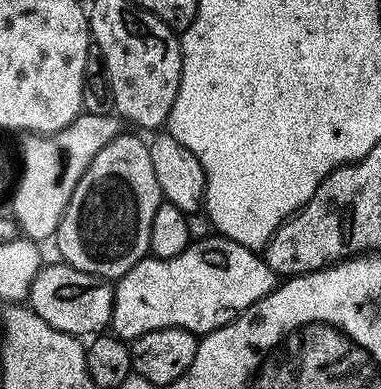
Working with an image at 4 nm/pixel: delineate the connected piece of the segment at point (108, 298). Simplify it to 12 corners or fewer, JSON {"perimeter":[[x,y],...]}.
{"perimeter":[[62,263],[40,268],[29,308],[82,338],[110,326],[115,290]]}

